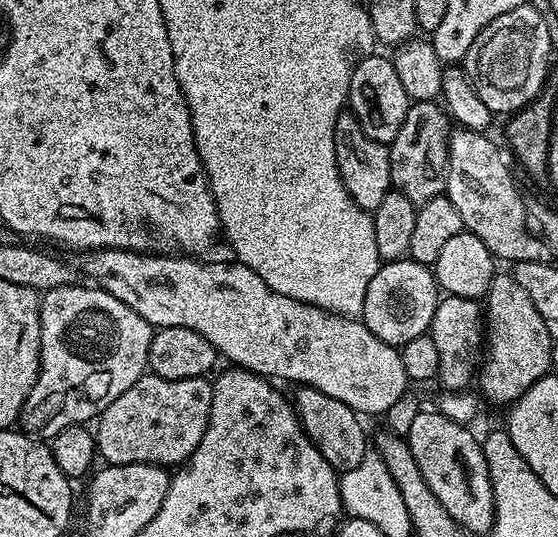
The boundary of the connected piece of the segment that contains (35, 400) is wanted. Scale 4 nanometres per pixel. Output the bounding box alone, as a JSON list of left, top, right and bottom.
[21,284,153,440]

